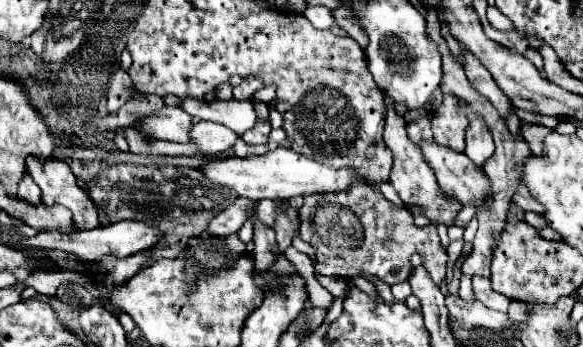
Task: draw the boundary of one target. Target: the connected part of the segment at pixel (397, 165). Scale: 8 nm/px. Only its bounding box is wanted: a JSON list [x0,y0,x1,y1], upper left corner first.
[385,95,461,225]

